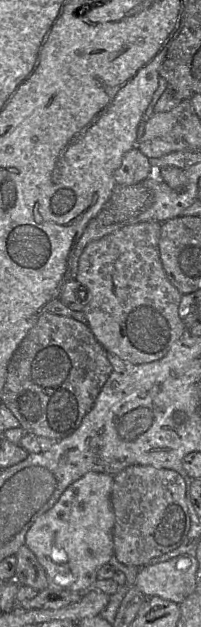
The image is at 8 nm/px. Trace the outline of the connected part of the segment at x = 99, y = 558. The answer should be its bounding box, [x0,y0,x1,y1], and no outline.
[25,471,114,593]

